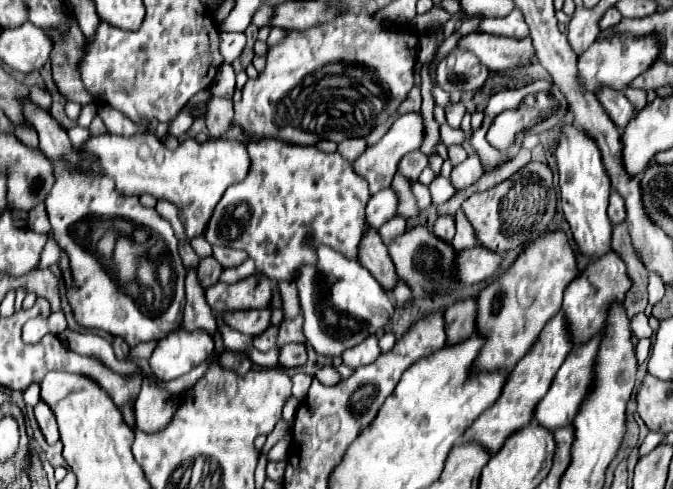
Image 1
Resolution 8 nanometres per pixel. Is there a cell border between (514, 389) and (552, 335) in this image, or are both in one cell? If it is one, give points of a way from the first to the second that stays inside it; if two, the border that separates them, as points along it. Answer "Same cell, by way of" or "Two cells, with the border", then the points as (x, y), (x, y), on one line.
Same cell, by way of (521, 390), (542, 360), (546, 342)

